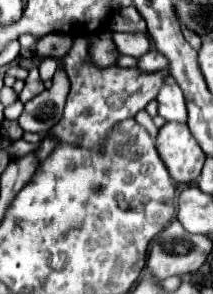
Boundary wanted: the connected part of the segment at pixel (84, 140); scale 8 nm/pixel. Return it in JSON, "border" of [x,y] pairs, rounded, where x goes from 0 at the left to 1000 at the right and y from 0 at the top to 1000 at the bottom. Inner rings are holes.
{"border":[[[362,126],[333,173],[296,194],[305,207],[305,241],[333,276],[333,310],[315,323],[305,350],[305,384],[296,405],[230,446],[277,486],[362,486],[408,507],[437,507],[465,493],[465,480],[493,473],[502,446],[577,405],[634,398],[643,378],[662,378],[709,337],[737,330],[737,310],[775,289],[775,269],[793,262],[793,235],[775,241],[728,241],[700,255],[690,241],[643,241],[624,235],[577,235],[577,228],[455,228],[427,207],[418,187],[418,126]]]}

